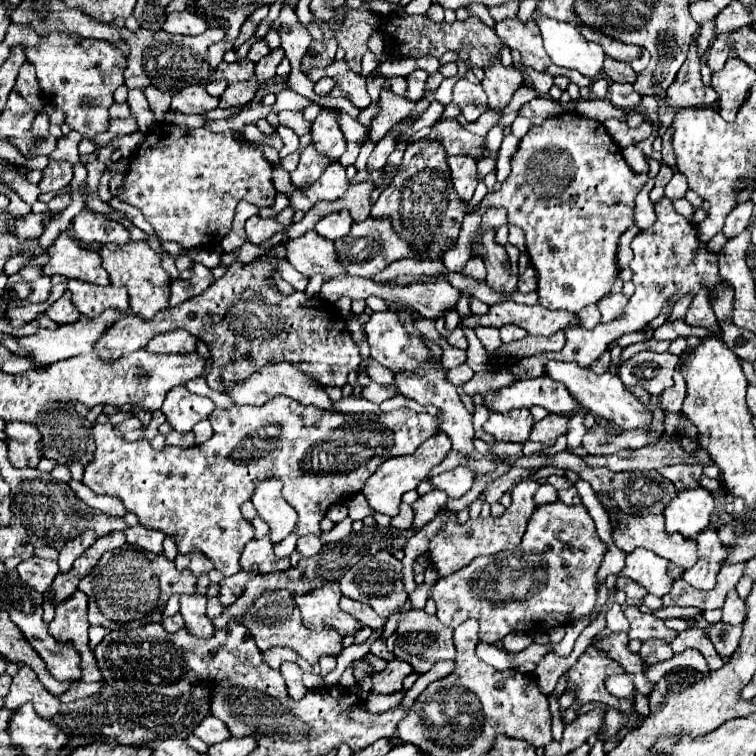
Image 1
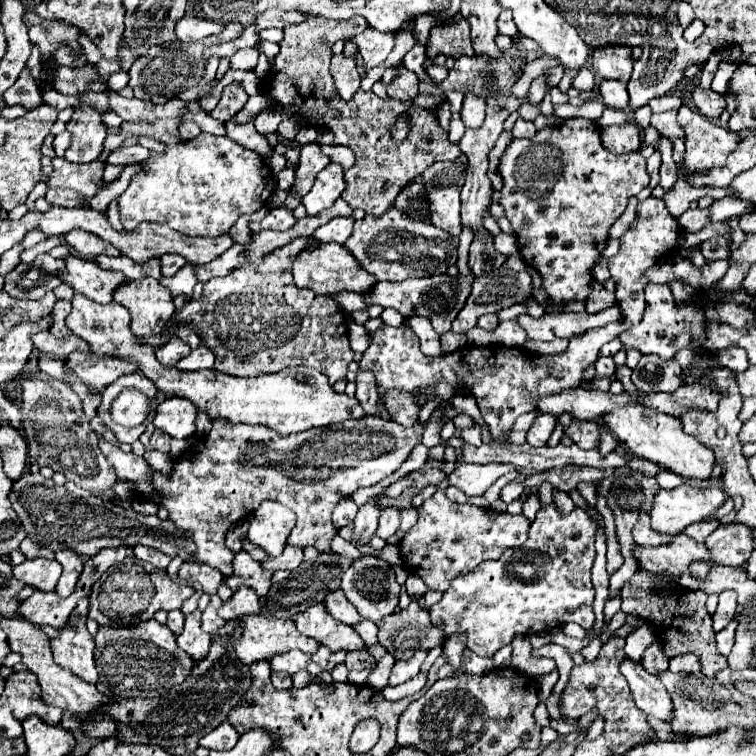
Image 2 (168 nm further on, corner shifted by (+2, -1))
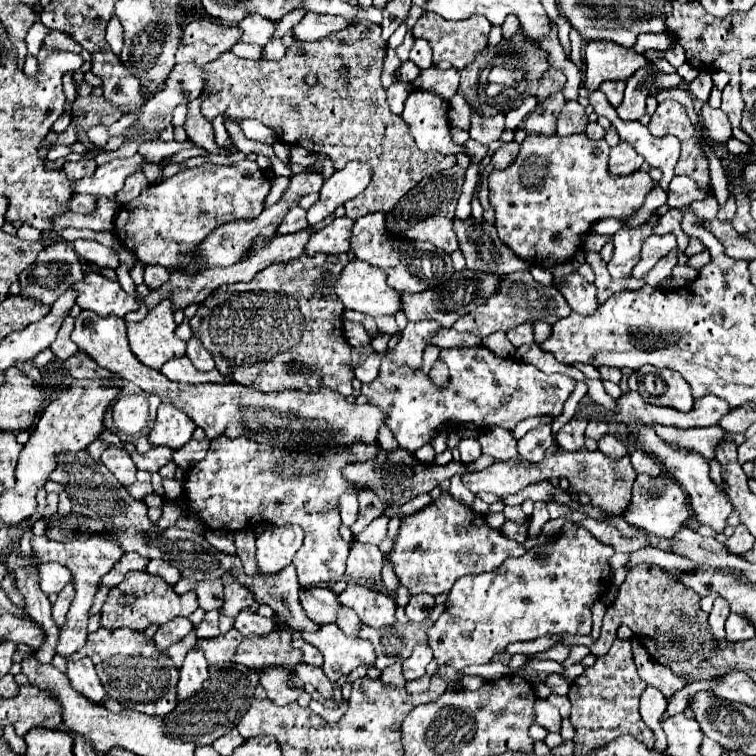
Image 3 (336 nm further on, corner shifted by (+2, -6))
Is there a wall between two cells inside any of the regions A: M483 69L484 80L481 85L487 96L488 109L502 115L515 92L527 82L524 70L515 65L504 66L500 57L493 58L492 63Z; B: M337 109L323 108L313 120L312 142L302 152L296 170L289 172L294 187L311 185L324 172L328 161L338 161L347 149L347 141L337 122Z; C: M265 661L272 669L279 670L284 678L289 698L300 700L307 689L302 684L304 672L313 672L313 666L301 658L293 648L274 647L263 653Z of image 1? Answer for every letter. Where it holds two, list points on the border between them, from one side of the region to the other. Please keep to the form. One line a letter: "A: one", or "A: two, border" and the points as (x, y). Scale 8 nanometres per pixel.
A: one
B: two, border (311, 145), (319, 153), (328, 160)
C: two, border (279, 669), (288, 660), (293, 661), (303, 672)

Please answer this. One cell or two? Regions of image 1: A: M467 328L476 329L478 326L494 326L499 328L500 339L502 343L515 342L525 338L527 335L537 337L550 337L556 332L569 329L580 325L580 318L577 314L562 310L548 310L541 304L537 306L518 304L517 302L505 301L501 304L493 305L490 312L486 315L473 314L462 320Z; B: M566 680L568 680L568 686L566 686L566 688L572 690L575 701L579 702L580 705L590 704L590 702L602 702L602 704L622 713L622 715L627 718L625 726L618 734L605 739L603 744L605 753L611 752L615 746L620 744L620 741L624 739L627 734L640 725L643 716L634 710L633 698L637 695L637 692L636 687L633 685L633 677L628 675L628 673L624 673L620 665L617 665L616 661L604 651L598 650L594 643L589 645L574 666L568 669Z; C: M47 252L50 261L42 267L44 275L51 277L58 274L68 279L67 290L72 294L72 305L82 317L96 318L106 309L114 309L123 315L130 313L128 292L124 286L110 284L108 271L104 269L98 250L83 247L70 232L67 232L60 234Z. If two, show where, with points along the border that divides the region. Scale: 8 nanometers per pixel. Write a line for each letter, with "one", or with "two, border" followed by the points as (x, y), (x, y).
A: two, border (499, 329), (504, 324), (514, 324), (521, 327), (528, 334)
B: two, border (623, 673), (612, 674), (606, 679), (604, 685), (612, 694), (619, 698), (633, 697)
C: two, border (68, 280), (87, 281), (100, 286), (110, 284)

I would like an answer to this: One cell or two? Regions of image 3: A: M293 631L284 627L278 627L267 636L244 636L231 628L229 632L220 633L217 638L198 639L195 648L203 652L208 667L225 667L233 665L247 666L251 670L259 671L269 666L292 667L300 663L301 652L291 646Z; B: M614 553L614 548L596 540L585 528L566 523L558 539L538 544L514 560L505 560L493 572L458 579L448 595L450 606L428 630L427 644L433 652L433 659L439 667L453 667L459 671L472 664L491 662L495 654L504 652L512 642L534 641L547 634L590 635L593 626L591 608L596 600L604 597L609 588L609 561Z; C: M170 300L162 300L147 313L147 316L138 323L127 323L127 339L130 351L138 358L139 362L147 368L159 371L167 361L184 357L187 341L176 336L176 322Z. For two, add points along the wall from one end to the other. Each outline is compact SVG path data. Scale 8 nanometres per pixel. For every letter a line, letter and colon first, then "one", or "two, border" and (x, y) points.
A: one
B: one
C: one

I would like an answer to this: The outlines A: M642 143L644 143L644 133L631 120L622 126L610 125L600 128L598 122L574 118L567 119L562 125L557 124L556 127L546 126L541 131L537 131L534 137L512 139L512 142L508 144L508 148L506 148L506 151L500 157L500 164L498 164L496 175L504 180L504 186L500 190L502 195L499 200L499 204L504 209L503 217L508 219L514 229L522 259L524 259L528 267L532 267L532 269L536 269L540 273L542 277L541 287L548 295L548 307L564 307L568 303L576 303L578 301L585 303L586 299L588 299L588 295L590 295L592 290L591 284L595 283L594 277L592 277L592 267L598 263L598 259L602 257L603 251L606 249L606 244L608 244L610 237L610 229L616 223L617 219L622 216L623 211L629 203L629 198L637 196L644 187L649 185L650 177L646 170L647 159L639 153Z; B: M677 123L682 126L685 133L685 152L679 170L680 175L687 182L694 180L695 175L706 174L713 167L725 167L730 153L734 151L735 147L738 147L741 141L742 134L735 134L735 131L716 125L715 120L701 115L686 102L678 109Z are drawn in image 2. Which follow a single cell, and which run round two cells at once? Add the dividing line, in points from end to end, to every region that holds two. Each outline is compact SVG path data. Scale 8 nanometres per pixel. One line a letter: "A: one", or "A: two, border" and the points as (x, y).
A: two, border (601, 128), (601, 143), (608, 150), (616, 154), (632, 151), (638, 152)
B: one

